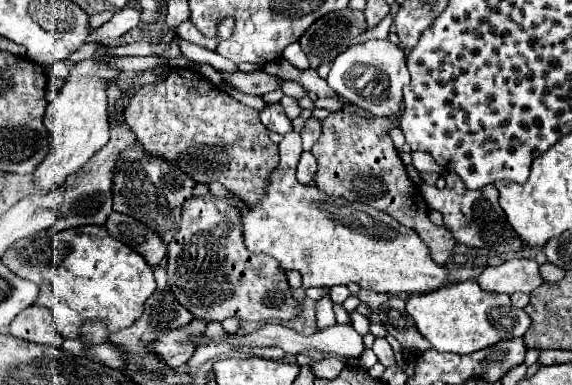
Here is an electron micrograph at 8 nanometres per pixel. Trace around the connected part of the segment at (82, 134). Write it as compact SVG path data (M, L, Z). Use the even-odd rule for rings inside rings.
M97 58L79 62L71 76L67 78L63 90L57 94L57 100L47 106L45 126L53 136L53 150L33 172L33 194L45 196L55 188L61 188L67 176L83 168L83 164L107 144L109 120L107 120L107 82L115 82L119 70L115 66L99 66Z

